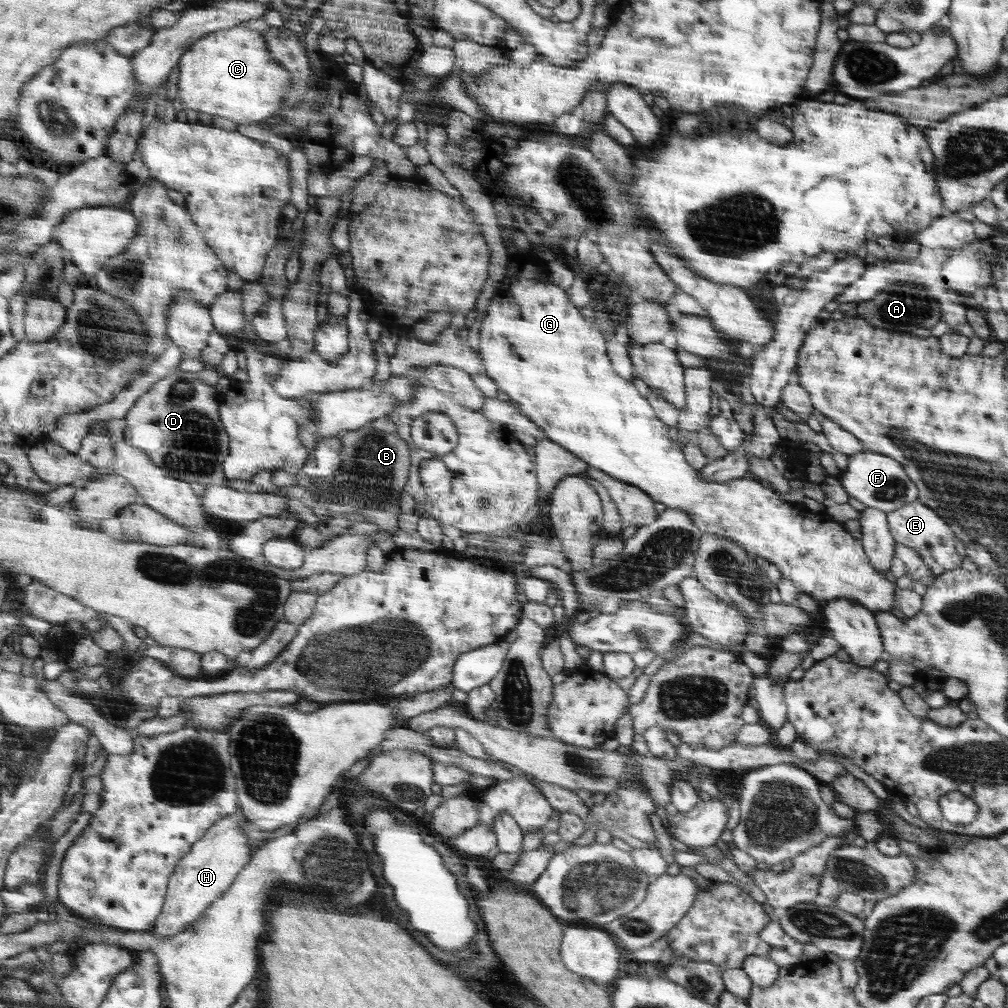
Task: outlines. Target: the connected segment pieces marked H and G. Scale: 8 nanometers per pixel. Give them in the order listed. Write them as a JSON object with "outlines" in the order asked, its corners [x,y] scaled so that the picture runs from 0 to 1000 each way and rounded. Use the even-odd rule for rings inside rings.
{"outlines":[[[[237,805],[227,808],[222,813],[215,815],[198,835],[191,839],[172,867],[164,902],[157,911],[151,927],[163,930],[175,930],[183,926],[188,918],[194,916],[201,906],[209,901],[228,883],[234,875],[237,865],[248,855],[248,835],[239,819],[244,819],[245,812]]],[[[527,250],[510,251],[503,263],[501,275],[495,282],[493,293],[486,299],[483,312],[479,315],[474,347],[479,355],[482,372],[488,375],[494,386],[504,391],[508,399],[513,399],[516,402],[516,409],[520,413],[526,413],[526,417],[529,417],[541,429],[542,436],[554,440],[554,442],[558,442],[560,446],[569,450],[575,457],[581,458],[584,463],[606,471],[611,476],[617,476],[617,478],[621,478],[625,482],[635,484],[649,498],[657,499],[661,504],[667,506],[679,506],[684,511],[684,514],[688,516],[688,522],[692,526],[719,532],[738,544],[746,553],[756,552],[756,554],[763,556],[772,563],[776,571],[786,575],[788,581],[794,584],[796,588],[803,590],[806,594],[810,594],[815,599],[829,596],[829,594],[845,593],[848,597],[854,598],[855,601],[858,601],[868,609],[876,605],[885,605],[885,601],[887,601],[887,579],[881,577],[873,569],[874,567],[871,567],[866,563],[861,551],[857,550],[857,546],[855,546],[855,538],[847,534],[847,531],[843,530],[833,519],[824,515],[812,517],[810,510],[804,507],[801,510],[798,510],[798,508],[795,510],[794,504],[796,500],[786,500],[774,496],[773,490],[766,483],[750,474],[735,473],[718,479],[700,476],[699,472],[696,472],[695,467],[692,466],[692,462],[688,462],[688,458],[685,458],[685,454],[681,454],[681,446],[677,446],[674,438],[669,438],[669,431],[665,431],[665,423],[652,414],[644,395],[641,395],[641,391],[637,391],[637,387],[633,387],[633,379],[621,379],[619,375],[615,375],[616,372],[612,370],[612,366],[610,364],[607,365],[608,361],[603,357],[603,340],[601,339],[600,331],[596,330],[596,324],[586,320],[585,315],[581,315],[581,312],[577,312],[577,304],[573,304],[573,300],[569,300],[569,296],[565,296],[565,288],[560,288],[554,282],[558,282],[558,280],[550,280],[550,274],[548,276],[544,274],[543,260],[534,255],[534,252],[528,252]]]]}

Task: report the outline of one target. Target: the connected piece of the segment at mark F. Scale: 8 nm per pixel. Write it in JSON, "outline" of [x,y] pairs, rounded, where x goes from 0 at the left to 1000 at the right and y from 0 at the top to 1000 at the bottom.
{"outline":[[[857,447],[843,451],[839,467],[831,468],[830,472],[841,494],[849,494],[861,505],[873,506],[879,510],[895,505],[895,502],[910,497],[913,492],[895,460],[871,449]]]}

